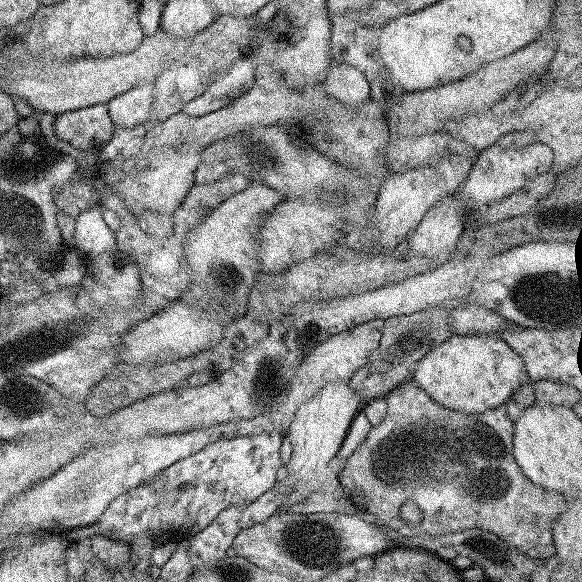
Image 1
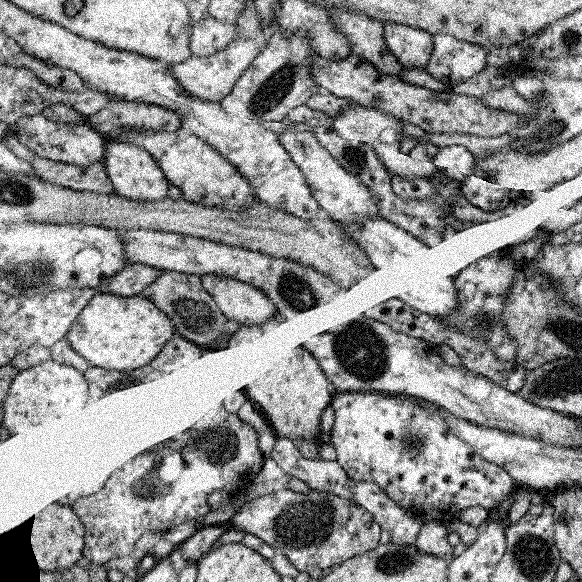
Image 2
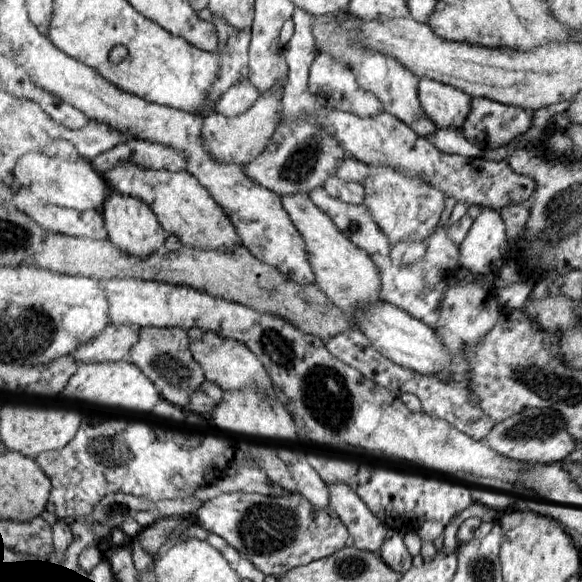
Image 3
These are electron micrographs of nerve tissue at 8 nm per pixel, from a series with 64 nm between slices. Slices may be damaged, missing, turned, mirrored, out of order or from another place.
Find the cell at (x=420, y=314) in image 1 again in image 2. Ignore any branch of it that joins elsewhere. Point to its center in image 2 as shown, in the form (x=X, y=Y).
(x=198, y=318)

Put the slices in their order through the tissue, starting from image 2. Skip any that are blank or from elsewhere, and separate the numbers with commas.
2, 3, 1

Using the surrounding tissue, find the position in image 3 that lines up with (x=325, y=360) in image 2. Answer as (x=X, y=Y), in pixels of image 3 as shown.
(x=293, y=404)

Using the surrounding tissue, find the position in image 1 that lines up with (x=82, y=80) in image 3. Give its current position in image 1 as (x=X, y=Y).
(x=496, y=75)

